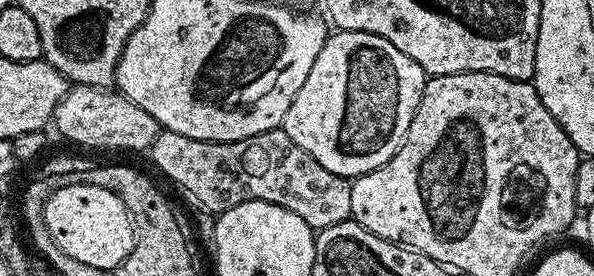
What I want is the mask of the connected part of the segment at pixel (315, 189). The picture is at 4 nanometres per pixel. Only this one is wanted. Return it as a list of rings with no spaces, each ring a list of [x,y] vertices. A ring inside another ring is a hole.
[[[272,128],[270,132],[255,134],[235,142],[215,142],[214,140],[196,140],[183,134],[158,131],[151,149],[153,164],[173,184],[178,184],[197,204],[202,204],[212,214],[220,214],[239,206],[243,202],[262,200],[275,206],[283,206],[299,218],[303,218],[315,230],[335,226],[351,217],[351,183],[346,177],[331,174],[327,166],[319,166],[307,150],[295,146],[289,135],[281,128]]]

